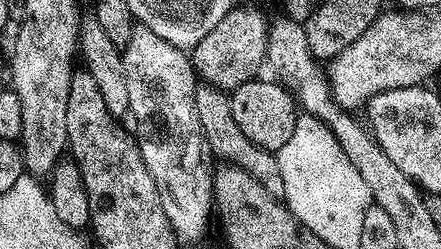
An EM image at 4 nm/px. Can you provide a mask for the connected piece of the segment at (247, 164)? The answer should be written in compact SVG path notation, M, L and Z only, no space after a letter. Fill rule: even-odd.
M200 84L194 92L194 105L198 108L198 120L202 123L202 132L213 155L217 159L224 158L220 160L225 163L250 172L250 176L257 178L262 188L266 188L266 192L283 195L282 172L279 171L277 155L266 148L258 148L258 144L254 144L254 140L250 140L242 133L242 128L238 128L238 123L234 120L231 97L217 86Z

